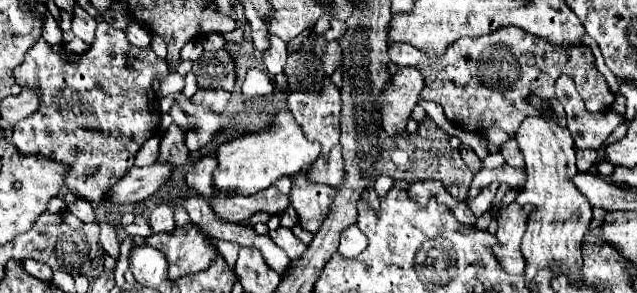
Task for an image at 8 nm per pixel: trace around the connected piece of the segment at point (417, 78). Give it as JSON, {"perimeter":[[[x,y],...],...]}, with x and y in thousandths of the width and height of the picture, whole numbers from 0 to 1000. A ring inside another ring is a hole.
{"perimeter":[[[633,225],[608,287],[598,328],[598,403],[608,457],[633,451],[639,410],[645,396],[648,362],[658,341],[658,314],[664,307],[664,253],[645,225]]]}

